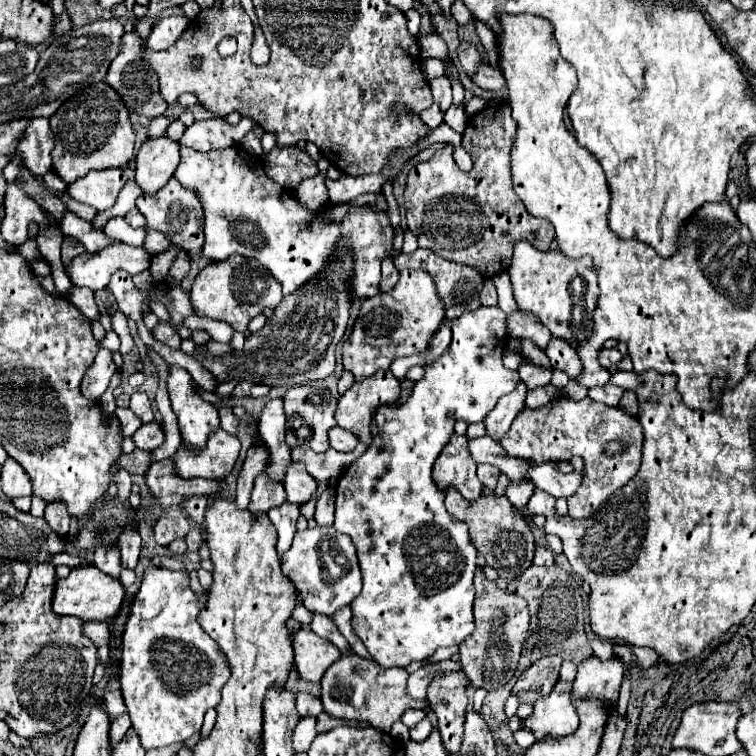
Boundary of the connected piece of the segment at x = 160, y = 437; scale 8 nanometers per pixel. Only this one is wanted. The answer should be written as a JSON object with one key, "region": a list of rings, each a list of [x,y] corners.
{"region":[[[150,422],[150,424],[142,424],[136,432],[134,432],[134,444],[146,452],[156,450],[162,442],[164,442],[164,432],[162,426],[158,422]]]}

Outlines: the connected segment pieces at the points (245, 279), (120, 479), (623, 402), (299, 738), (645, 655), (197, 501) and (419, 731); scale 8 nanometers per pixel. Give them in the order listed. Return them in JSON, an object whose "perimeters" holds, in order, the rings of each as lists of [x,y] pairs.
{"perimeters":[[[[238,254],[230,256],[224,262],[210,262],[194,280],[192,290],[192,304],[198,316],[208,316],[214,320],[224,320],[232,324],[238,332],[244,332],[248,322],[262,314],[264,308],[276,308],[282,302],[280,284],[274,276],[256,260],[242,258]]],[[[118,470],[114,474],[114,482],[118,486],[118,500],[124,502],[124,504],[128,504],[128,500],[130,500],[130,486],[132,486],[130,474],[126,470]]],[[[624,392],[618,406],[620,406],[624,412],[636,416],[636,412],[638,412],[638,400],[636,400],[636,394],[634,394],[634,392]]],[[[304,716],[304,718],[300,718],[300,722],[298,722],[296,730],[294,730],[294,736],[292,736],[292,742],[294,742],[294,750],[296,750],[296,752],[308,750],[308,746],[310,746],[312,740],[316,738],[314,724],[316,724],[316,718],[314,718],[314,716]]],[[[632,646],[632,652],[634,652],[634,656],[636,656],[636,662],[638,662],[642,668],[648,668],[648,666],[652,666],[652,664],[658,660],[658,654],[652,652],[652,648]]],[[[200,496],[200,498],[192,498],[188,500],[184,506],[186,506],[186,514],[190,514],[192,520],[196,522],[202,522],[204,520],[204,512],[206,512],[206,504],[208,504],[208,498]]],[[[424,718],[422,722],[418,722],[416,726],[410,728],[410,740],[414,740],[414,742],[424,742],[424,740],[428,738],[430,730],[432,730],[432,724],[428,722],[428,718]]]]}

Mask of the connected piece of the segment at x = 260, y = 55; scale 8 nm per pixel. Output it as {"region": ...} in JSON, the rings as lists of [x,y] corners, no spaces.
{"region":[[[254,22],[254,24],[256,24],[256,34],[254,34],[254,44],[252,44],[252,62],[254,64],[268,64],[270,46],[266,44],[266,38],[264,38],[260,24],[258,22]]]}

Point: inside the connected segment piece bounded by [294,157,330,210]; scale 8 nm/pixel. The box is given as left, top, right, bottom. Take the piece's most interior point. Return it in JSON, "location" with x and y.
{"location":[313,191]}

